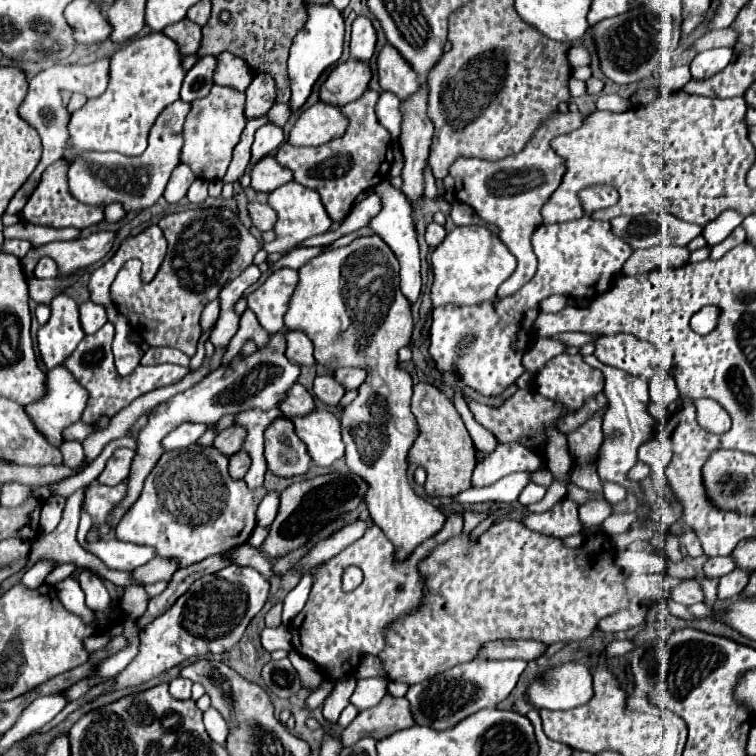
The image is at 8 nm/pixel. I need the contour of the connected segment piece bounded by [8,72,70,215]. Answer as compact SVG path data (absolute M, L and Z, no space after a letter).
M40 72L38 75L28 81L29 88L27 96L25 97L22 105L20 105L18 112L30 125L34 125L42 137L42 159L38 163L38 167L34 169L34 173L28 177L28 181L22 185L20 191L16 191L16 195L12 197L10 205L8 205L8 213L14 213L18 215L22 211L24 205L18 205L18 197L24 201L32 195L32 191L38 187L40 183L40 177L44 173L44 169L52 163L56 163L58 159L62 159L62 151L64 151L64 145L66 145L66 139L68 139L68 119L70 119L70 113L66 111L66 107L62 105L62 99L60 99L60 79L58 79L58 72Z

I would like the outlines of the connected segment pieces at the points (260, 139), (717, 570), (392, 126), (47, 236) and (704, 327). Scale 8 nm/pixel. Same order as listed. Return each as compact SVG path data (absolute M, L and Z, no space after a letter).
M268 121L266 127L260 127L260 131L256 131L256 135L254 135L250 167L252 167L256 161L260 161L264 155L268 155L268 153L272 153L274 149L278 149L282 141L284 141L284 133L282 133L282 127L278 127L276 123Z
M708 557L706 565L704 565L704 575L708 579L718 579L730 571L734 571L734 561L732 557Z
M386 91L380 93L380 99L376 103L376 115L378 115L378 121L390 131L394 141L400 135L400 109L398 107L400 107L398 97L394 97L392 93L386 93Z
M16 223L12 227L4 229L4 237L12 239L26 239L30 241L34 247L44 245L48 241L62 241L62 239L78 239L80 237L80 229L74 227L64 227L64 229L54 229L54 227L40 227L40 225L32 225L32 223Z
M706 305L706 307L702 307L702 309L692 317L690 325L692 325L692 329L694 329L696 333L708 335L708 333L712 333L712 331L716 329L718 317L720 317L720 309L718 309L716 305Z

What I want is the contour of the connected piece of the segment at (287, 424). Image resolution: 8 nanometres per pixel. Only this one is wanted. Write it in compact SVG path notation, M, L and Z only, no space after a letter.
M274 419L268 429L264 431L264 457L268 471L272 471L276 477L296 477L304 475L310 467L310 455L306 463L306 445L298 439L294 431L294 423L290 419Z

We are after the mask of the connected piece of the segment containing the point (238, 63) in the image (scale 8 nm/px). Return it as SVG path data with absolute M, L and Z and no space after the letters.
M226 51L226 53L220 53L216 59L218 59L218 65L214 71L216 85L228 85L238 91L244 91L250 85L254 73L240 57Z

